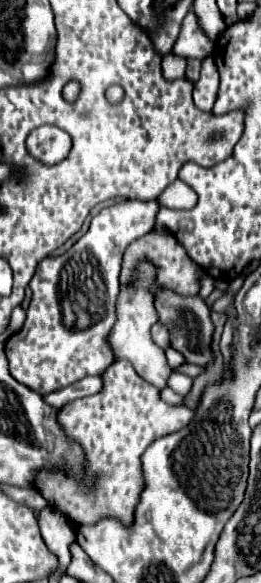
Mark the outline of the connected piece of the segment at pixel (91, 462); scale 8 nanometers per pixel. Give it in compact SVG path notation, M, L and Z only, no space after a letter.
M126 361L112 363L102 377L102 393L76 399L58 413L58 421L64 431L84 447L88 483L92 483L94 491L86 491L76 485L74 479L66 479L62 471L44 471L38 475L38 489L52 507L62 511L74 523L96 523L104 515L112 515L130 525L144 487L140 471L142 451L146 451L154 439L174 433L190 423L192 411L164 403L160 399L160 391L146 383Z

